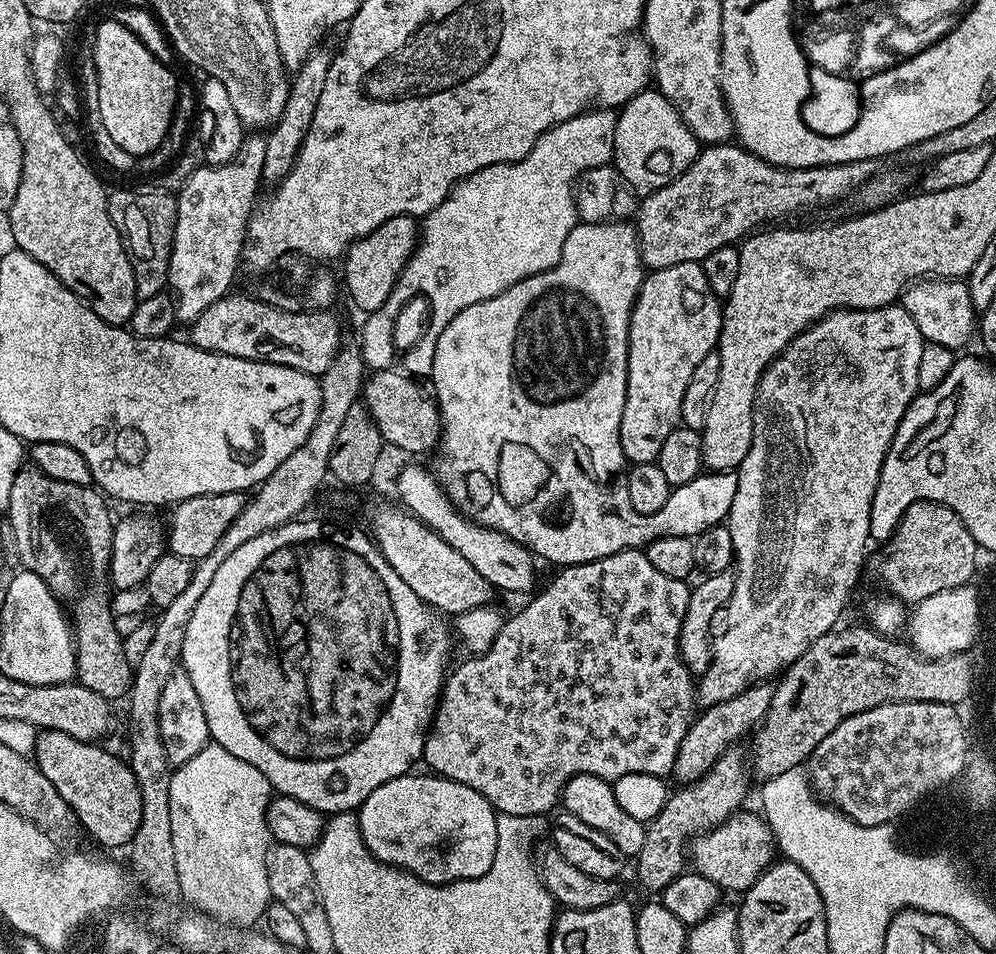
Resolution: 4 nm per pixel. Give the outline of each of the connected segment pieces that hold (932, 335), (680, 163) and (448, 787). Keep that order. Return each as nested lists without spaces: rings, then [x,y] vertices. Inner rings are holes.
[[[921,278],[909,283],[904,289],[902,306],[906,314],[914,318],[914,326],[918,326],[929,344],[959,350],[974,340],[974,333],[978,328],[978,313],[972,304],[968,285],[963,279]]]
[[[645,90],[630,98],[619,109],[611,163],[619,172],[621,181],[637,197],[643,198],[678,178],[678,174],[682,174],[682,170],[694,162],[701,147],[675,106],[661,92]]]
[[[435,774],[416,775],[382,782],[360,805],[359,839],[368,847],[367,855],[402,868],[427,884],[482,878],[496,853],[496,809],[470,786]]]

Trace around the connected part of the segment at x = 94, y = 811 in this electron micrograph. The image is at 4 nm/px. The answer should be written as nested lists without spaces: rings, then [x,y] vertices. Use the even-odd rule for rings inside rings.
[[[58,730],[41,731],[36,737],[34,763],[65,799],[75,819],[104,848],[128,846],[138,830],[142,798],[127,759],[107,752],[96,742],[88,743]]]

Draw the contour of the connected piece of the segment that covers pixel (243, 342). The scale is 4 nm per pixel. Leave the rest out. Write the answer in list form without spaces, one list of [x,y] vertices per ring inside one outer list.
[[[236,295],[223,296],[214,306],[198,314],[190,326],[191,344],[207,352],[290,366],[317,378],[324,375],[342,347],[340,324],[332,310],[291,312],[267,304],[255,295]]]

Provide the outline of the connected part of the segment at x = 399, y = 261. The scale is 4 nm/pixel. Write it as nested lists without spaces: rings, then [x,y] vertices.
[[[395,216],[386,222],[382,222],[382,226],[378,226],[378,230],[374,230],[370,234],[366,234],[366,238],[354,241],[349,246],[346,255],[343,257],[344,263],[344,280],[342,276],[342,284],[348,287],[348,292],[352,295],[352,300],[361,308],[364,314],[378,310],[386,302],[386,298],[390,298],[390,294],[394,290],[394,286],[398,282],[398,278],[402,274],[402,270],[408,264],[408,259],[412,257],[418,243],[418,220],[414,216]]]

